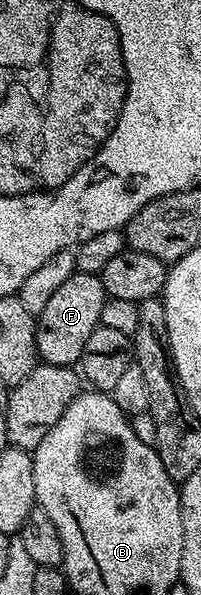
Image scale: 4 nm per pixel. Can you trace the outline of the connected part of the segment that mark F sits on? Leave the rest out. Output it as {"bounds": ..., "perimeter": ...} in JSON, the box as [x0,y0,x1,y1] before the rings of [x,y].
{"bounds":[36,274,106,367],"perimeter":[[[81,274],[70,276],[49,303],[36,318],[36,352],[41,363],[49,366],[75,367],[82,356],[82,348],[86,348],[86,340],[90,340],[90,332],[100,325],[102,308],[106,301],[104,285],[99,274]]]}

